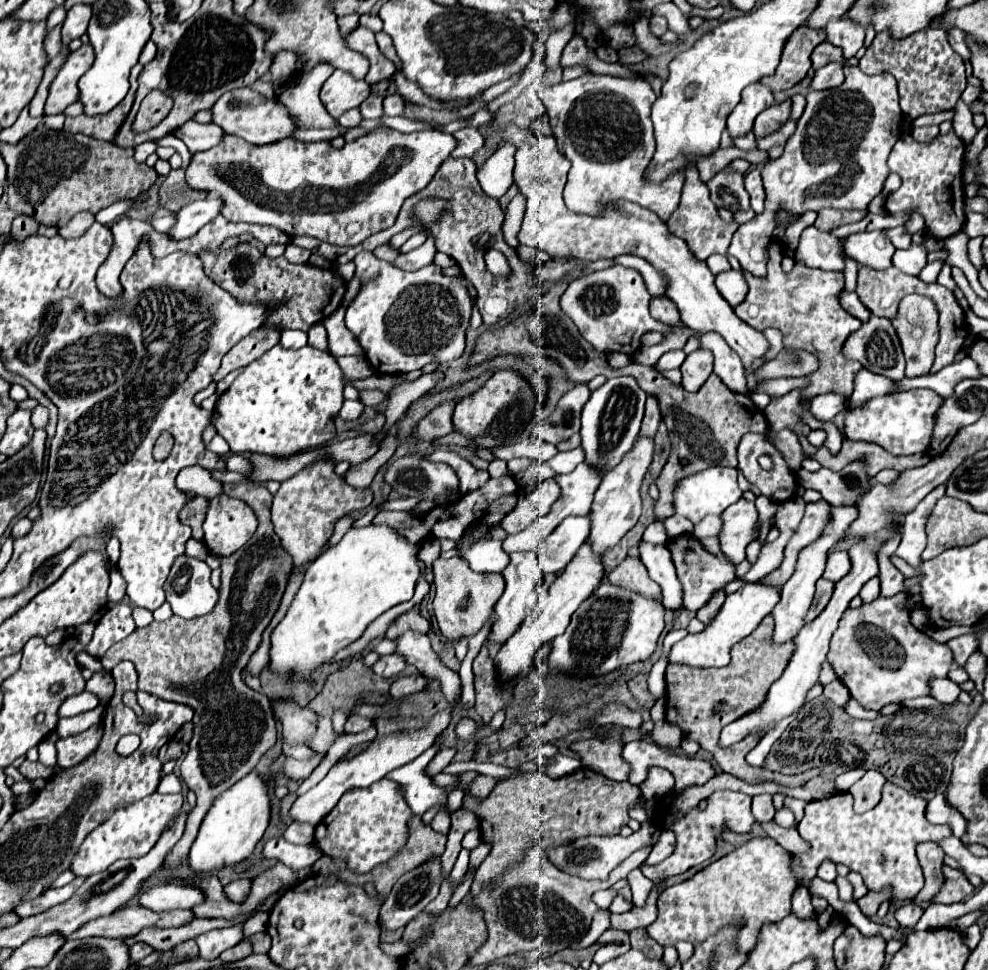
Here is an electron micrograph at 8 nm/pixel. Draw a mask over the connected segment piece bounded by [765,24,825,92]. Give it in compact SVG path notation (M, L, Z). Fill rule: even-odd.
M801 24L797 32L793 32L791 38L787 40L783 48L781 64L777 66L775 74L767 78L765 86L777 92L777 90L793 88L797 82L801 82L811 68L809 56L813 48L823 40L825 40L825 30L815 30L815 28L809 28L807 24Z

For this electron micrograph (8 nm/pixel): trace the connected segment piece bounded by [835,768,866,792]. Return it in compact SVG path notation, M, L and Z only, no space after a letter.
M851 768L851 770L839 775L836 780L836 788L839 792L847 792L849 787L863 777L864 768Z

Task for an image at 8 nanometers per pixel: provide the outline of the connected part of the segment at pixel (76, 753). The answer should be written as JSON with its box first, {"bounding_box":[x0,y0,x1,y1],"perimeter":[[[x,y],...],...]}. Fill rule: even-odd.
{"bounding_box":[57,726,103,768],"perimeter":[[[93,726],[81,734],[57,740],[57,764],[61,768],[77,766],[81,760],[85,760],[99,746],[101,734],[103,734],[101,726]]]}

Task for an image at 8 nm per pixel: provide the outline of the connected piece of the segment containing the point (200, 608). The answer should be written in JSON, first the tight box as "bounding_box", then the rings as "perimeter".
{"bounding_box":[163,556,219,620],"perimeter":[[[179,556],[175,560],[163,586],[173,614],[193,620],[209,614],[215,608],[219,590],[211,586],[209,574],[211,568],[201,560],[189,556]]]}

